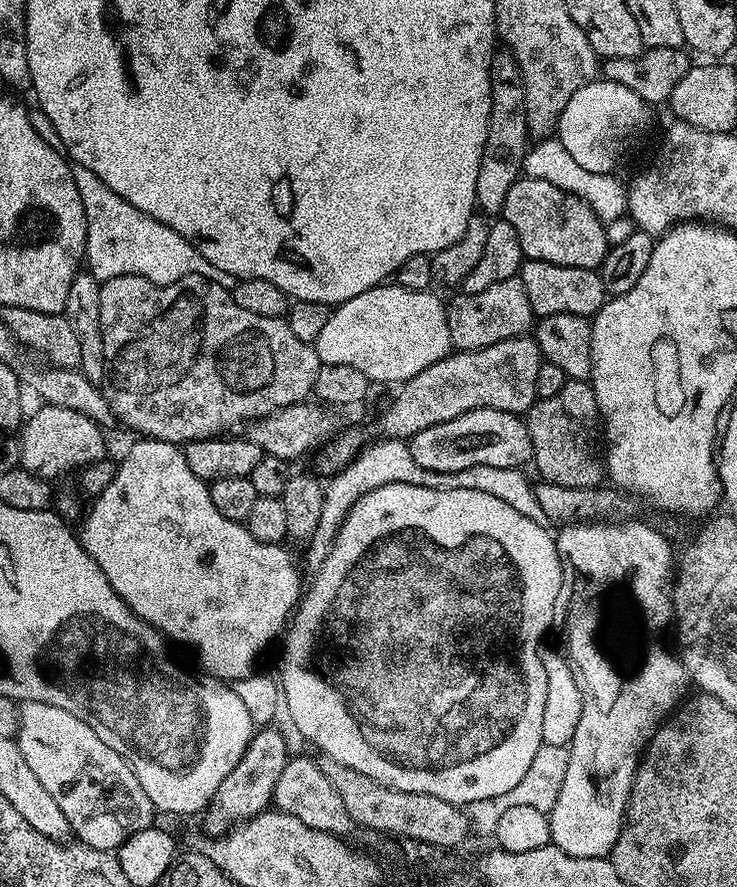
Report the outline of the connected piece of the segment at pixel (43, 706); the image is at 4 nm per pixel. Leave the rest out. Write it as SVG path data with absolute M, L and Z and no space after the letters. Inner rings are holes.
M23 701L19 705L20 729L15 742L26 758L26 766L34 770L46 794L58 802L58 810L66 814L72 836L94 850L119 849L120 843L138 830L153 827L154 809L142 782L134 770L82 718L74 718L70 710L50 706L46 702Z

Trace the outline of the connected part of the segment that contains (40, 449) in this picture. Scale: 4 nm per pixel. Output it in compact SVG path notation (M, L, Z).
M41 403L39 407L29 420L27 417L23 421L18 432L19 467L25 468L38 478L52 482L55 481L55 476L60 476L63 472L75 473L87 468L89 464L97 464L99 460L105 459L105 433L99 424L86 418L86 414L78 414L78 410L66 410L66 406Z

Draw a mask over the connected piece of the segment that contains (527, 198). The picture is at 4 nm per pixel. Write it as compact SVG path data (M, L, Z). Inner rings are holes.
M524 176L516 180L514 186L510 186L510 194L506 194L502 219L510 222L510 226L514 226L514 234L518 234L518 242L529 260L554 262L558 266L599 269L610 247L604 233L605 221L596 217L594 210L585 200L558 186L550 186L550 182L535 180L533 176Z

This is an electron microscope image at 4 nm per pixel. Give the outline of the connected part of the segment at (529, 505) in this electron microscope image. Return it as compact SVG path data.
M379 438L361 448L347 466L324 484L324 501L322 502L322 522L319 535L327 538L335 537L342 521L348 517L348 511L363 498L366 493L378 490L387 484L409 484L410 486L426 486L427 488L461 488L462 490L482 490L482 494L494 494L494 498L502 498L502 502L510 502L518 514L526 514L530 522L538 522L538 526L548 528L550 521L542 510L536 497L533 481L523 476L520 468L503 468L502 466L470 466L457 472L435 472L426 470L414 462L414 454L410 454L407 443L391 438Z

